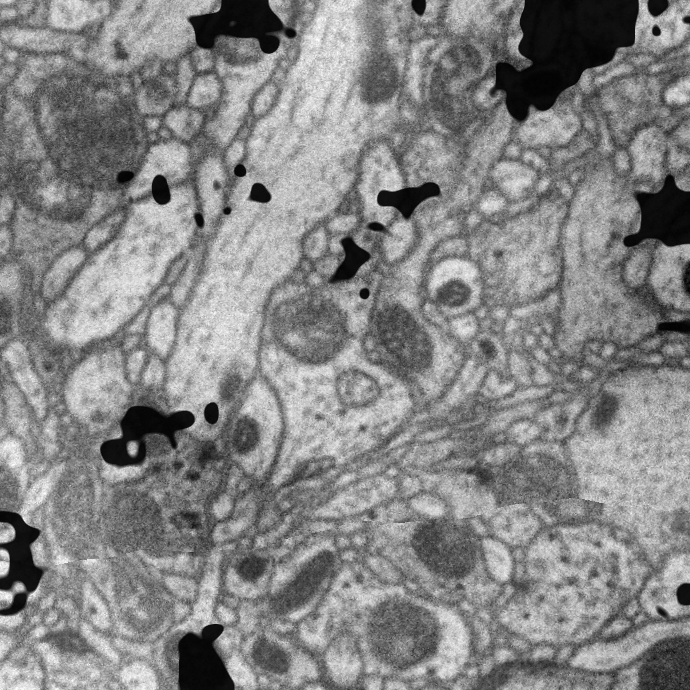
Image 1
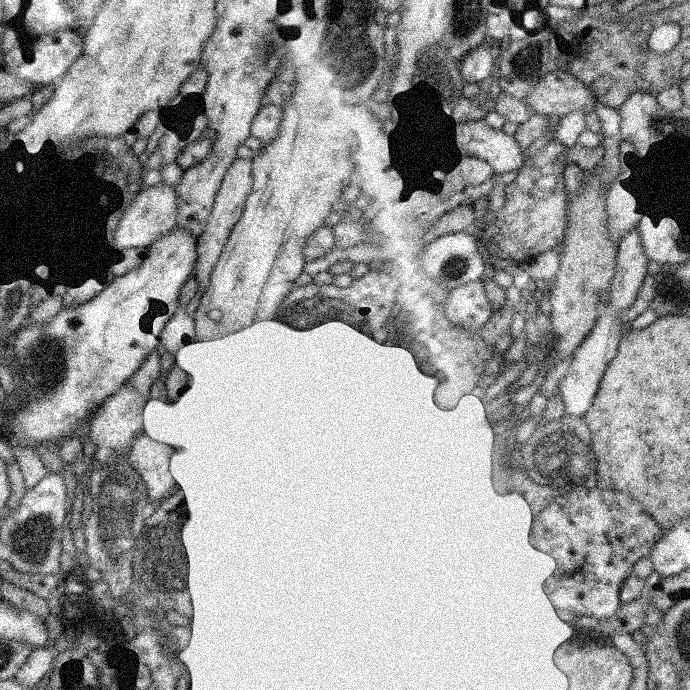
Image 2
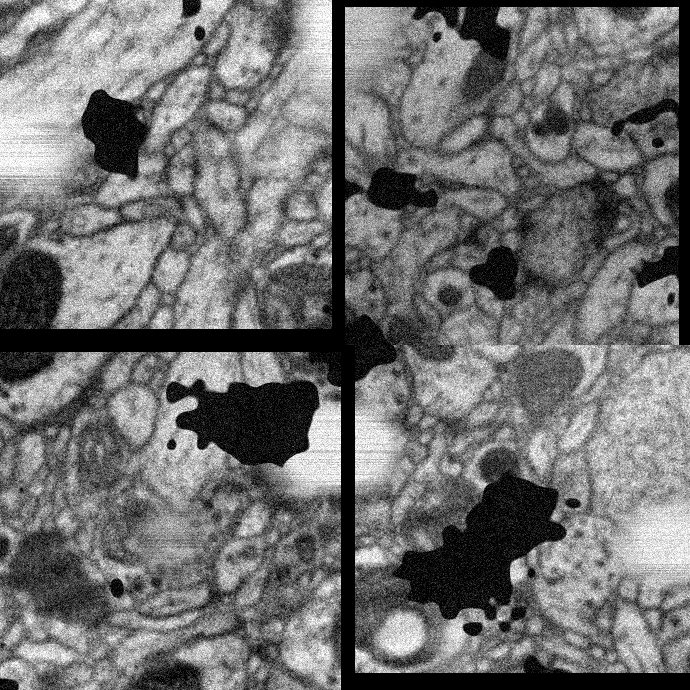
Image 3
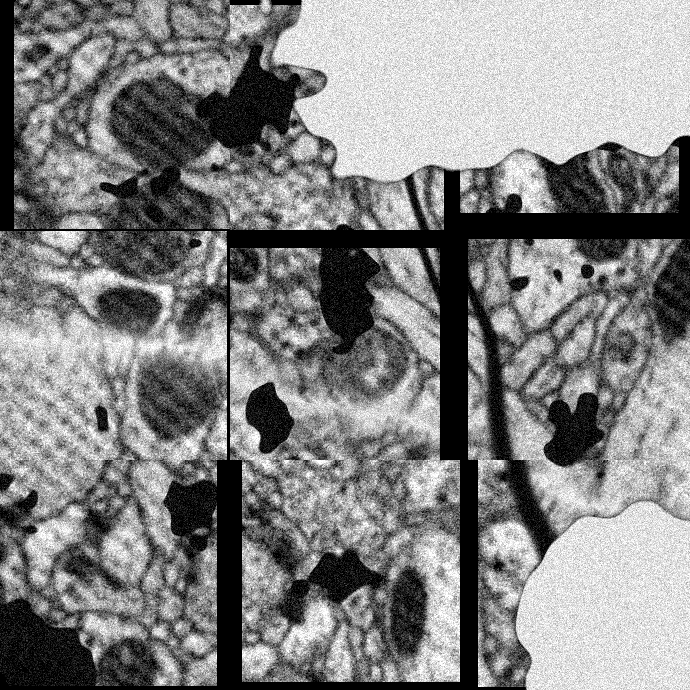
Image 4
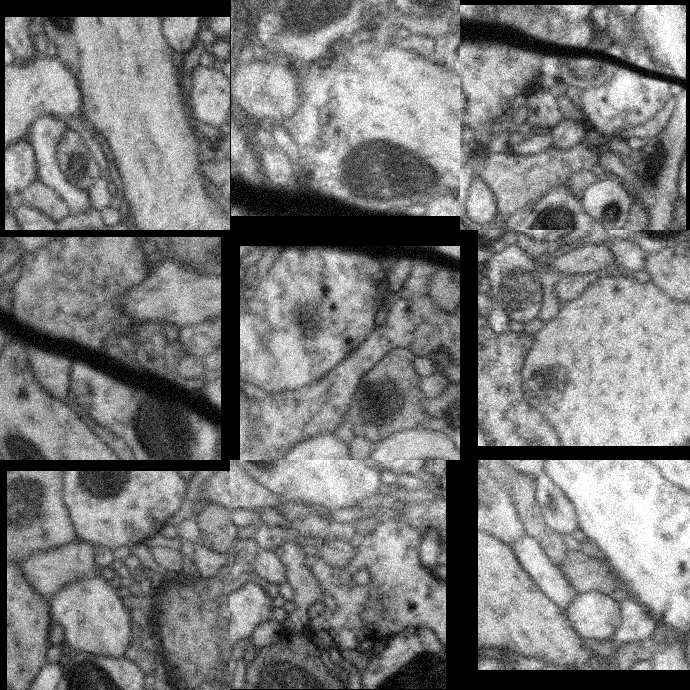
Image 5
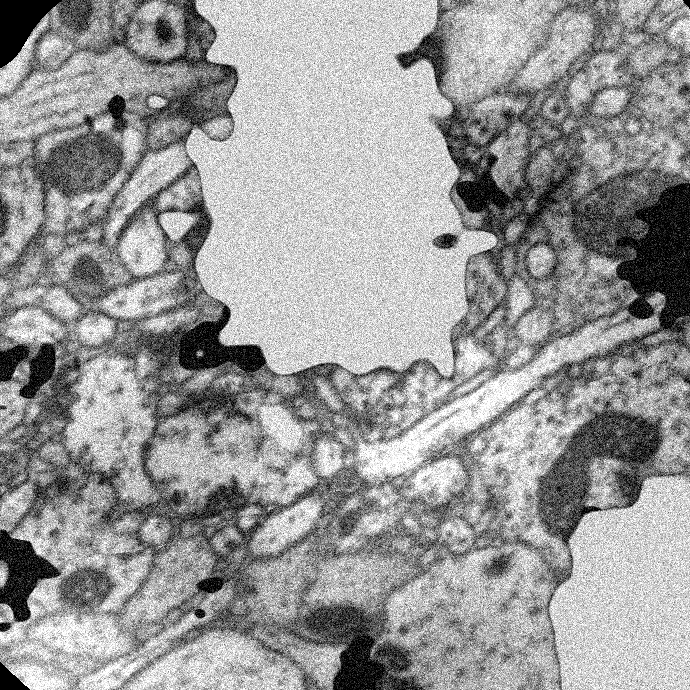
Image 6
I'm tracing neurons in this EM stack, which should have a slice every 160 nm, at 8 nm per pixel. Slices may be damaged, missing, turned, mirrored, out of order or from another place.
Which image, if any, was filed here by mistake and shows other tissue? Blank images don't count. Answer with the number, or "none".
6

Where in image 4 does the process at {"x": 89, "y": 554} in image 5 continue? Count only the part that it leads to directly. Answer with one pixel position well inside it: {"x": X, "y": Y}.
{"x": 158, "y": 490}

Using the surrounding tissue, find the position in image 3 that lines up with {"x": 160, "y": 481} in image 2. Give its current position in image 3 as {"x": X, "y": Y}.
{"x": 138, "y": 454}

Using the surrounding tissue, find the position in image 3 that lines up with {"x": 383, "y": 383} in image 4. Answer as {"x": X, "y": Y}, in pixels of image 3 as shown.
{"x": 305, "y": 276}

